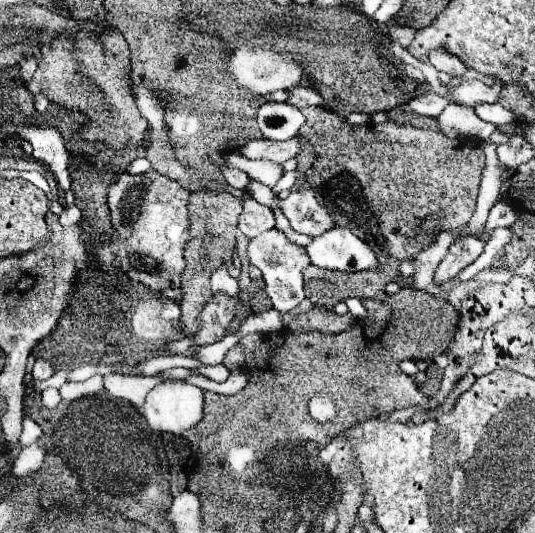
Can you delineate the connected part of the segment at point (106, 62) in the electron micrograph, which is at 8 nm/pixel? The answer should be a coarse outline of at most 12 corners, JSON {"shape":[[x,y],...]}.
{"shape":[[119,31],[53,41],[39,91],[111,151],[147,143]]}

